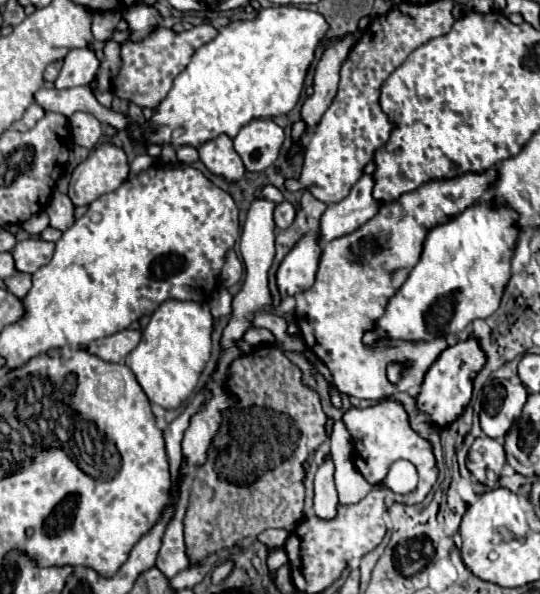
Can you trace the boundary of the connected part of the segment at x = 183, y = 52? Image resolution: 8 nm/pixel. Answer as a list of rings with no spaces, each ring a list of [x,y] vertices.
[[[197,25],[189,31],[181,31],[175,33],[173,29],[157,29],[151,37],[133,43],[133,41],[125,41],[121,45],[121,59],[123,59],[123,67],[121,73],[117,75],[113,93],[119,99],[127,99],[139,107],[149,107],[155,109],[157,103],[161,103],[161,99],[165,99],[165,95],[169,93],[173,79],[187,67],[193,51],[197,51],[197,47],[213,41],[217,37],[217,29],[213,25]]]

